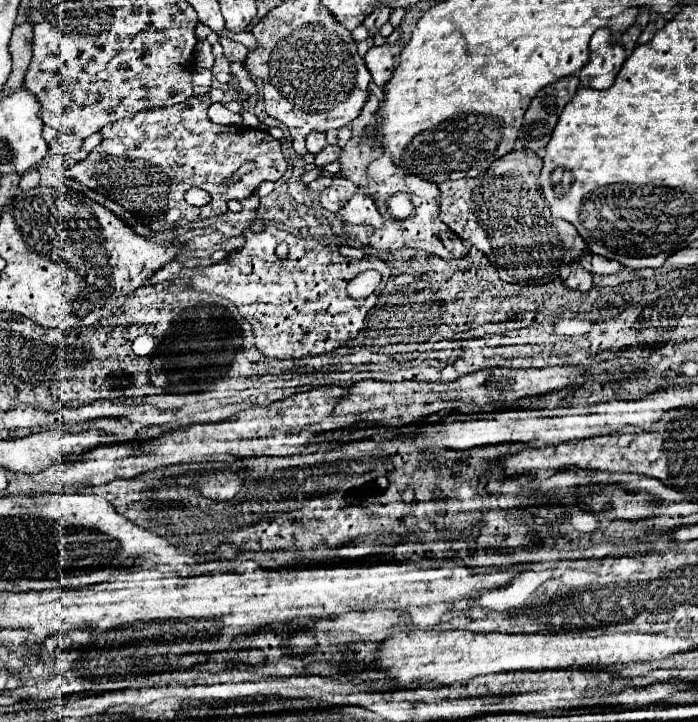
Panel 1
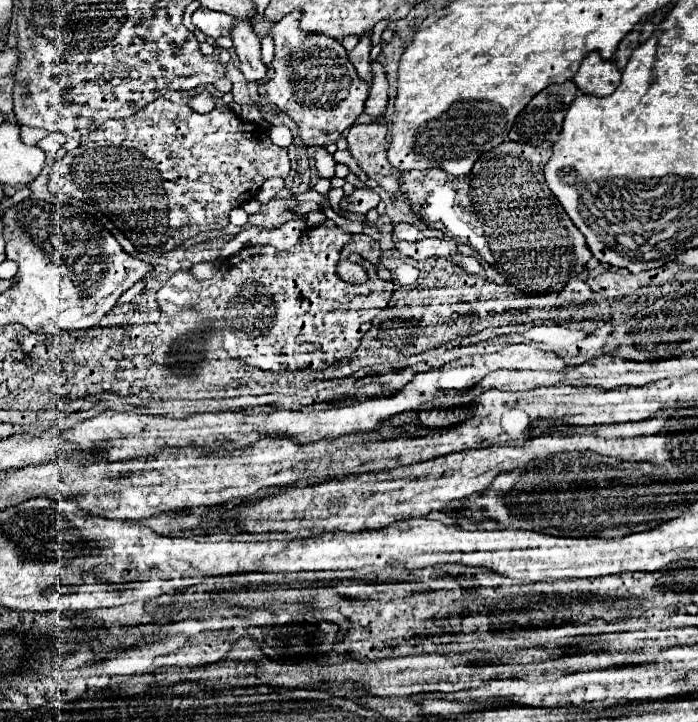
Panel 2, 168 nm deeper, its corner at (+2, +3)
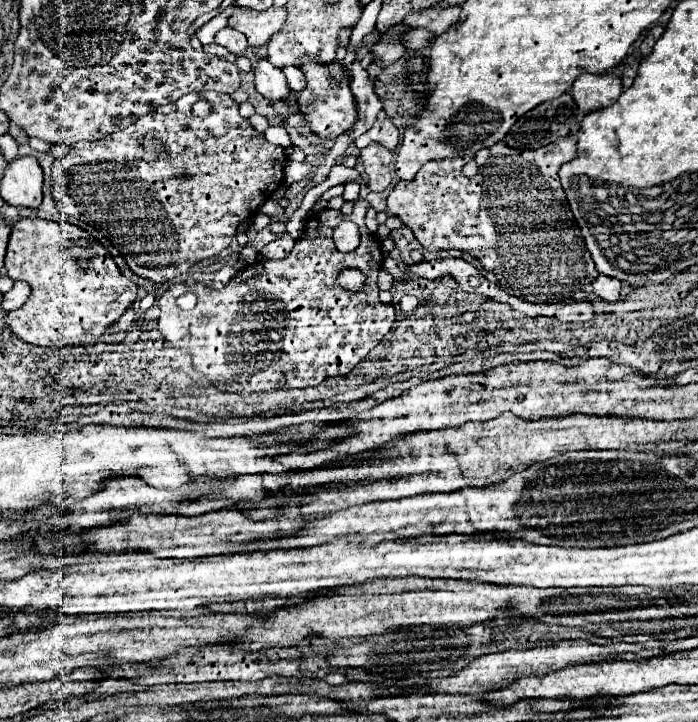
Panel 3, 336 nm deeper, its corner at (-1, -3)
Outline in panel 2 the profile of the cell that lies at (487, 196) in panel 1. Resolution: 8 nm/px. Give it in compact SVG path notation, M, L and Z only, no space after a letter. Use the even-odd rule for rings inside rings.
M505 140L487 154L479 156L471 168L471 174L467 176L457 178L439 168L405 172L401 192L409 202L413 214L417 214L423 224L441 230L457 244L461 242L471 246L471 250L477 252L485 262L489 262L493 268L499 268L497 272L507 280L507 284L517 286L523 294L559 292L571 278L579 276L585 270L587 262L591 260L591 252L587 248L585 236L575 228L567 212L559 206L557 198L545 184L543 166L551 158L551 148L553 144L549 142L541 146L529 146Z

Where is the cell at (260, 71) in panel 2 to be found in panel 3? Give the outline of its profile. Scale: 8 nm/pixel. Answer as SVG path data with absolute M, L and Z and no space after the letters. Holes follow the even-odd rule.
M258 58L254 66L254 86L268 100L284 100L290 94L284 74L274 68L266 58Z

